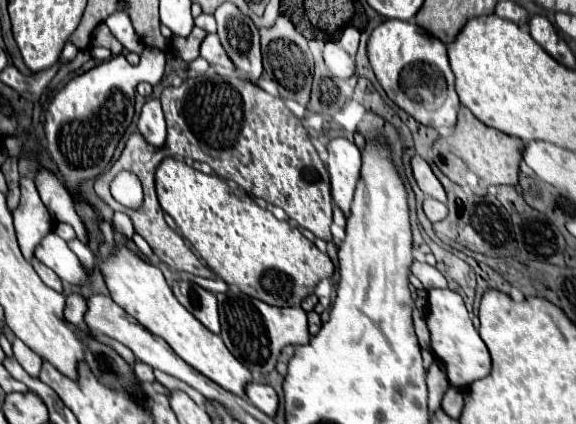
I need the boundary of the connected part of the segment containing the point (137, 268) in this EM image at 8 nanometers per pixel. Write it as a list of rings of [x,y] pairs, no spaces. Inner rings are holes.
[[[114,249],[114,253],[106,259],[98,259],[98,267],[104,273],[106,285],[110,289],[112,299],[128,311],[138,323],[142,323],[148,331],[162,337],[178,357],[182,357],[190,367],[218,383],[222,389],[246,397],[246,385],[252,381],[252,373],[226,349],[220,335],[206,331],[202,323],[198,323],[174,297],[172,289],[168,287],[162,271],[146,261],[142,261],[130,249]]]

